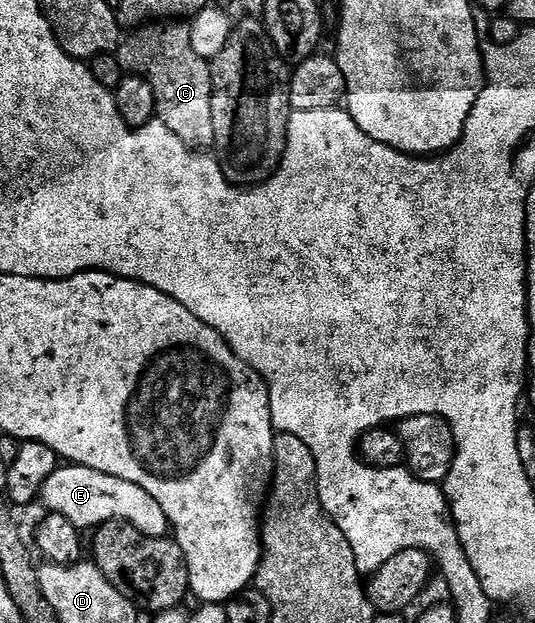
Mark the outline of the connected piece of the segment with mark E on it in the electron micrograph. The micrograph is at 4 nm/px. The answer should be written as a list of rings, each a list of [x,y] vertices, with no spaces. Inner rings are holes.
[[[64,463],[57,467],[50,475],[50,479],[46,479],[42,490],[43,501],[45,505],[43,508],[47,512],[66,515],[66,519],[70,519],[70,523],[74,523],[76,528],[81,531],[95,530],[97,527],[105,525],[107,521],[125,521],[138,527],[138,531],[142,531],[142,535],[147,537],[168,537],[170,533],[166,511],[162,511],[162,507],[158,507],[158,499],[154,499],[154,495],[146,495],[146,491],[142,491],[142,487],[138,487],[126,479],[106,475],[102,471],[91,469],[85,465]]]

